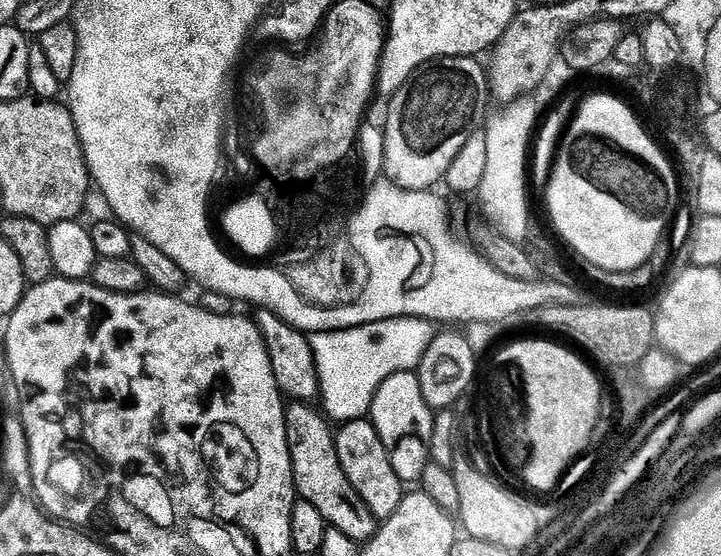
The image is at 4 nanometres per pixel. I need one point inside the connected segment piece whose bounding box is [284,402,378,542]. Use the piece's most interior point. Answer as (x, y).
(319, 478)

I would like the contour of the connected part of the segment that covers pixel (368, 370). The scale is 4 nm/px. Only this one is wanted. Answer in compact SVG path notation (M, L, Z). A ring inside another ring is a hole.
M403 316L402 318L394 318L393 320L383 320L382 322L374 322L373 324L359 324L357 328L344 328L341 332L317 332L311 337L312 353L314 354L314 362L316 363L316 369L318 370L318 378L320 379L320 395L319 399L324 400L322 408L325 413L333 421L347 422L350 420L359 420L367 417L372 411L372 399L374 394L378 390L378 386L382 386L382 382L386 382L386 378L390 378L394 374L399 372L416 372L419 369L422 358L426 354L428 349L428 343L432 341L434 335L433 325L427 320L419 320L413 316Z

